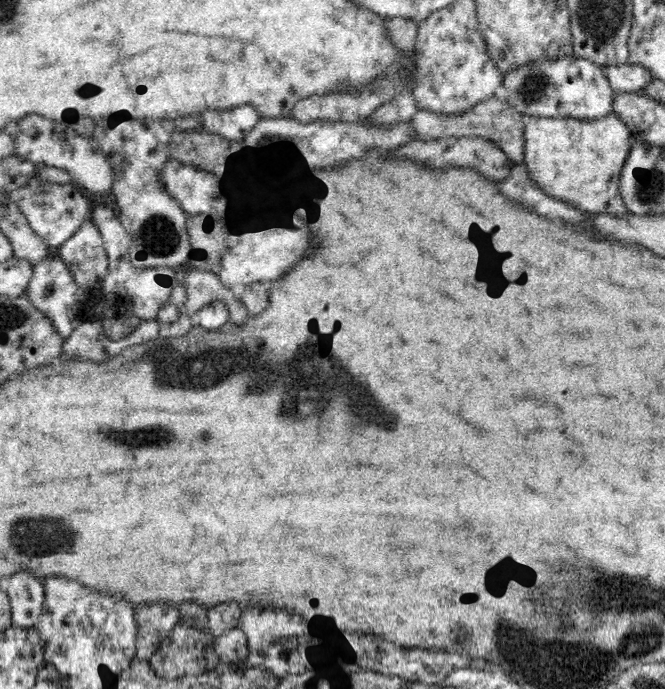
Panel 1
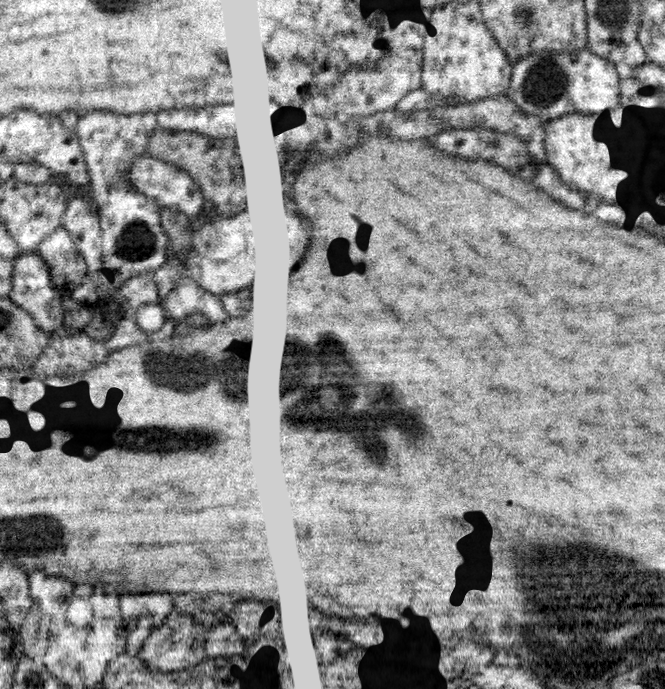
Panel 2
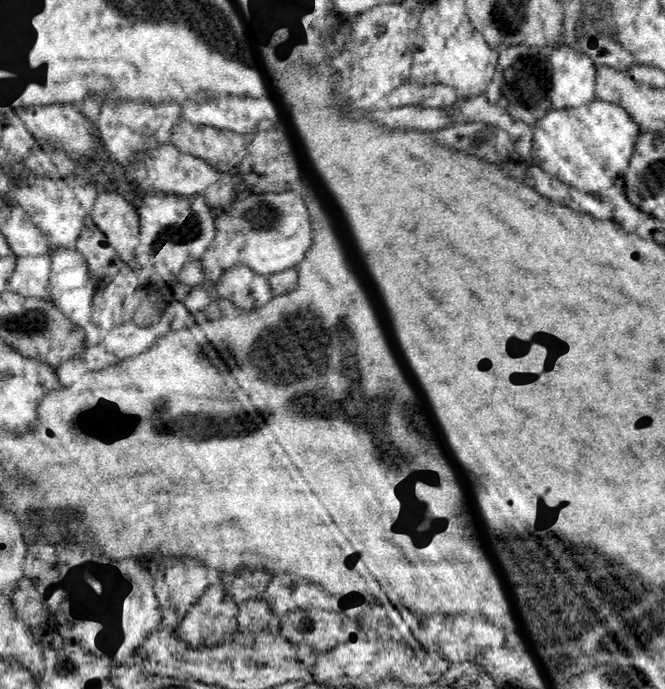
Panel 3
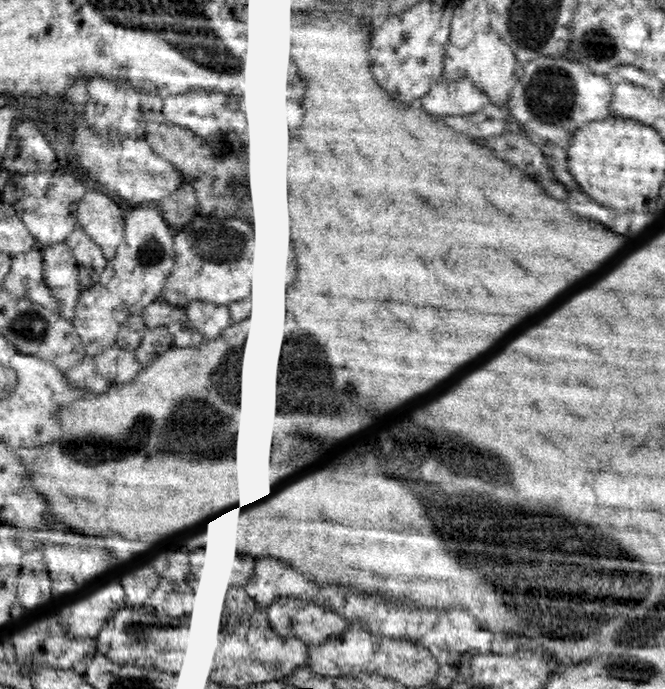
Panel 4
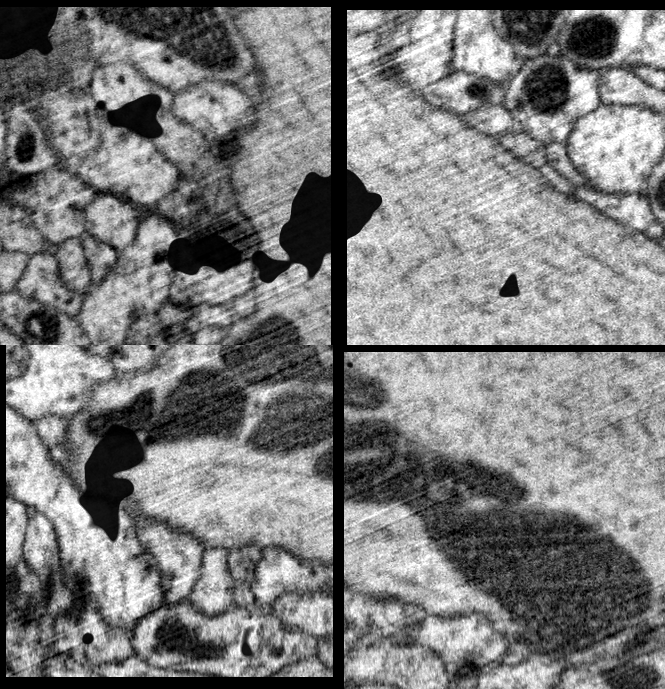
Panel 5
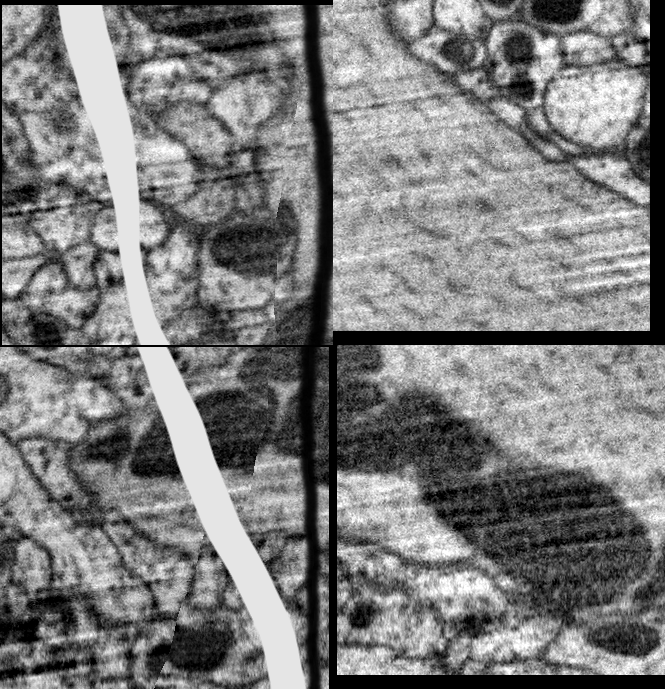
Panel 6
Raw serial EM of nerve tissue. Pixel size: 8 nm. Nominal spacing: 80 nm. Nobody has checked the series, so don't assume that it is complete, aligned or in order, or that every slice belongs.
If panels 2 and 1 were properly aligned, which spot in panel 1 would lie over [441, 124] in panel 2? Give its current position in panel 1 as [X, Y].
[433, 125]

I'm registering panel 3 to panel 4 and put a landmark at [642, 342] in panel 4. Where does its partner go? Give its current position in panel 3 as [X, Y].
[635, 353]

